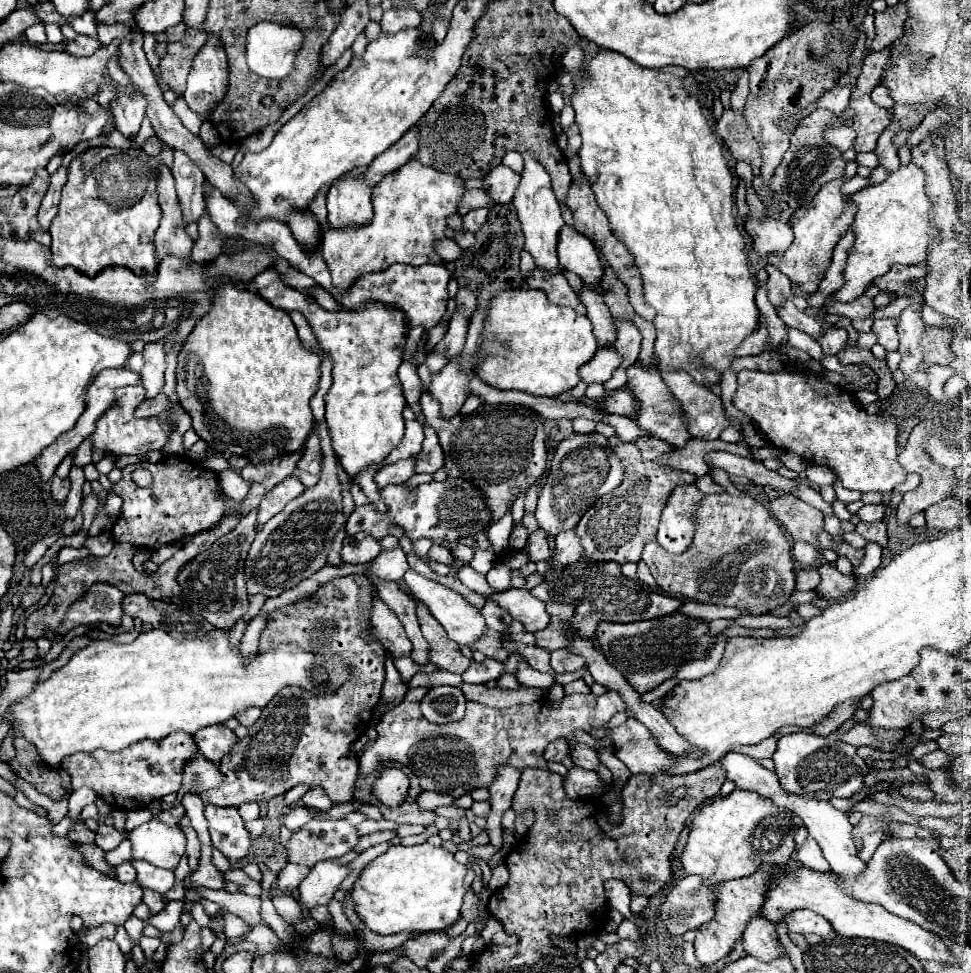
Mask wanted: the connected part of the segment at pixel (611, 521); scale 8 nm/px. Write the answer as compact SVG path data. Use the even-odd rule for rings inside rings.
M610 439L608 447L618 455L624 467L622 483L608 495L602 495L592 509L584 513L576 527L580 545L584 549L582 559L586 563L638 563L646 543L654 541L660 513L670 493L677 485L691 484L696 476L670 467L662 467L658 459L670 451L670 445L662 439L642 439L640 443L620 443L620 439Z

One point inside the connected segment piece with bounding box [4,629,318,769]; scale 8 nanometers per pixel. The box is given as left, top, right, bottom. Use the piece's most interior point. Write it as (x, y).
(107, 696)

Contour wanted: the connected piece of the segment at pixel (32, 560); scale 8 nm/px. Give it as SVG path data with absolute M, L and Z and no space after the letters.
M52 535L52 537L46 537L46 539L34 543L34 545L28 549L26 557L24 557L24 565L26 565L26 567L34 567L34 565L42 559L42 555L46 553L46 549L48 549L56 539L58 539L58 535Z

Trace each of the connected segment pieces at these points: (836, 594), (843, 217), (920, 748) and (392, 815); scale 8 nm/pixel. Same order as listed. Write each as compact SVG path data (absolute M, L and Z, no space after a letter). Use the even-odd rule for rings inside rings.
M822 561L822 565L818 567L818 573L820 573L822 581L816 587L816 591L824 599L830 599L830 601L842 599L842 597L846 597L856 587L856 577L854 575L842 575L842 573L838 573L838 569L832 563Z
M834 179L828 185L824 185L820 189L820 193L814 195L814 199L810 203L804 203L792 217L790 217L790 227L794 231L794 241L792 245L786 249L786 253L782 257L778 255L770 255L768 263L774 265L780 273L784 273L792 283L798 285L798 289L806 295L816 293L820 281L824 279L824 273L828 271L830 263L832 263L832 251L836 247L836 243L846 235L846 231L850 229L852 223L852 215L854 215L854 207L848 201L848 197L844 197L840 193L844 179Z
M921 741L911 750L909 756L911 759L919 761L924 755L934 752L936 749L939 749L936 741Z
M410 773L410 793L408 793L406 803L402 803L402 805L396 807L396 809L384 807L384 805L380 805L380 803L374 803L374 805L380 809L380 813L382 813L384 819L388 819L388 821L394 821L394 823L412 823L412 825L428 827L428 825L434 823L436 813L432 813L432 811L422 811L422 809L416 805L416 799L418 799L420 793L422 793L422 789L420 789L420 785L418 785L414 773Z

